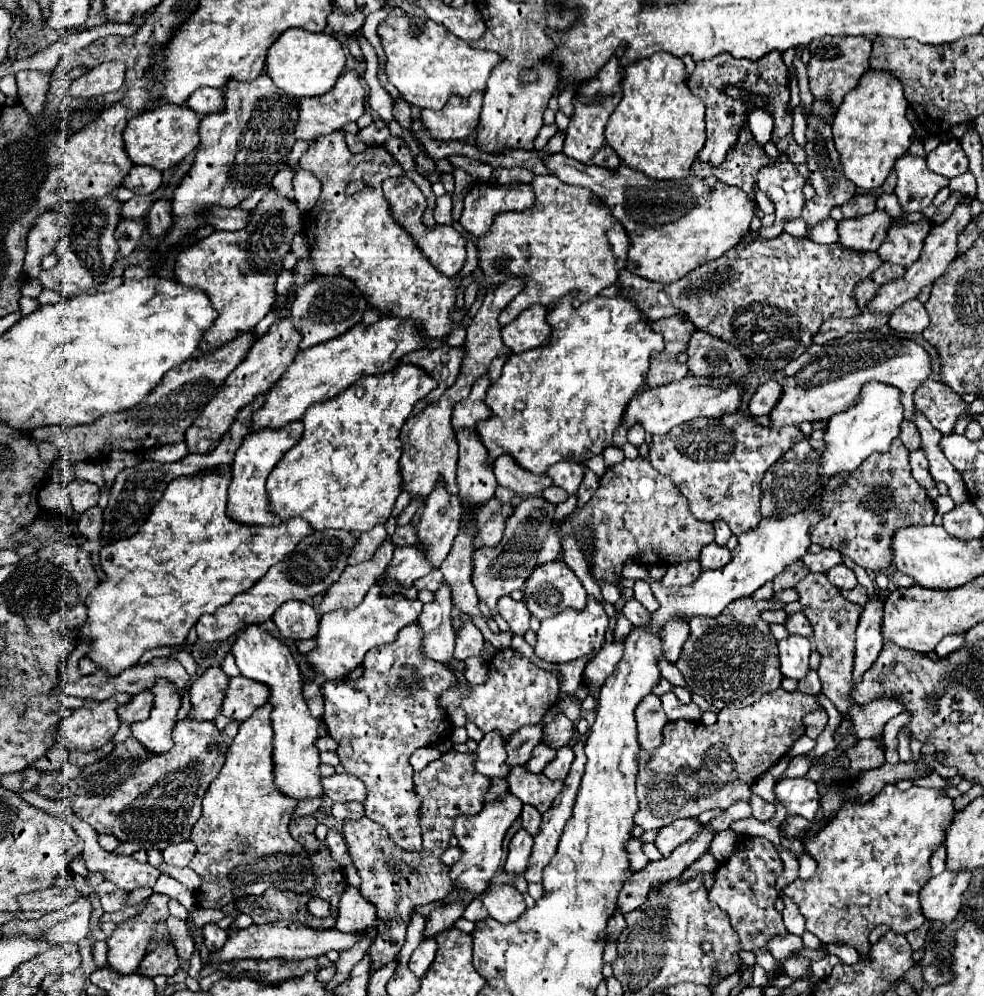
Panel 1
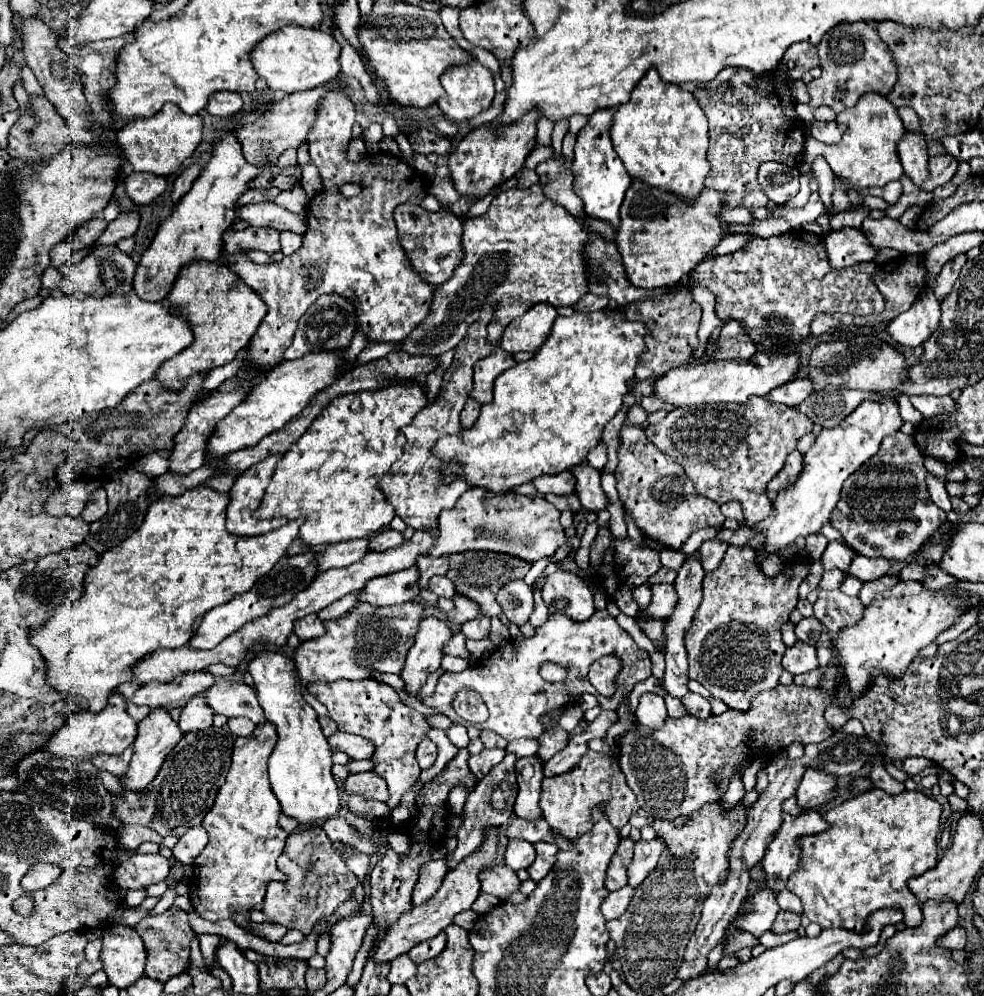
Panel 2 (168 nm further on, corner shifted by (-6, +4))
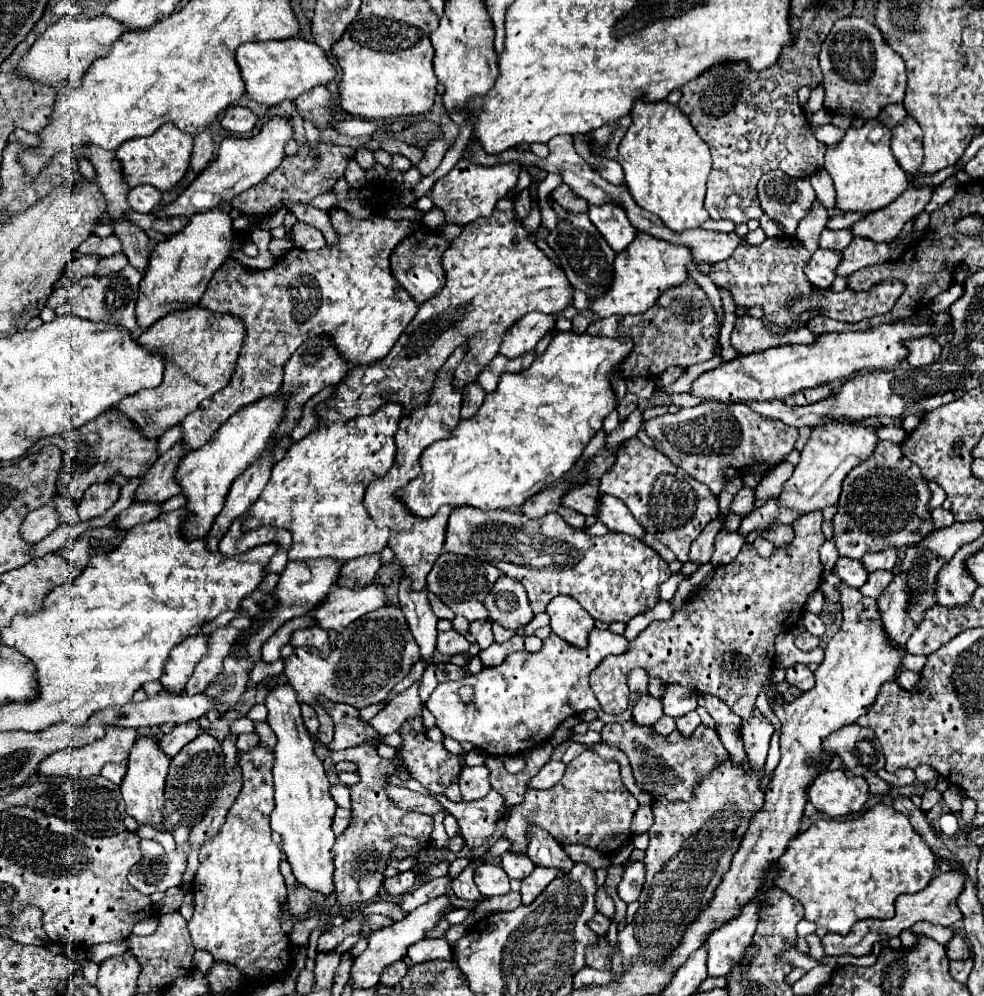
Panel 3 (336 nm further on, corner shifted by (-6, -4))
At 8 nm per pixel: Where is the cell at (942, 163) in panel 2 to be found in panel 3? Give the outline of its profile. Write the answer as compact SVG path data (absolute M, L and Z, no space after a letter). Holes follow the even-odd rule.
M909 187L891 205L887 205L887 209L867 213L861 221L857 221L851 227L853 235L867 237L871 241L893 241L901 233L903 225L925 209L933 191L935 187Z

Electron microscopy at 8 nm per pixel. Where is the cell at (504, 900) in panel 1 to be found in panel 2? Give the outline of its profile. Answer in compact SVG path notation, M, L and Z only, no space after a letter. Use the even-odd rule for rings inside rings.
M493 865L491 869L483 869L483 873L479 873L479 881L481 881L481 891L495 895L499 899L519 891L521 885L515 871L507 865Z

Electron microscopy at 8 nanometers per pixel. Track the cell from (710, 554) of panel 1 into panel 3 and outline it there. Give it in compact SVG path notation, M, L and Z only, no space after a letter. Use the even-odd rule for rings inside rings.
M771 499L765 507L759 507L759 509L753 509L747 517L743 517L741 521L741 527L739 527L739 533L743 537L747 537L751 531L763 531L771 525L791 525L793 523L793 517L791 513L783 513L783 517L779 517L777 509L775 509L775 499Z

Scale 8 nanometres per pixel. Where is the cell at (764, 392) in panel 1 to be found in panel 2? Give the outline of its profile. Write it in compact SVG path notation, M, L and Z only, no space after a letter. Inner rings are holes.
M797 379L797 381L791 381L787 385L781 385L777 389L773 389L767 399L769 401L775 401L775 403L783 403L783 405L789 405L789 407L797 407L801 401L805 401L809 395L813 393L811 389L811 381L807 379Z

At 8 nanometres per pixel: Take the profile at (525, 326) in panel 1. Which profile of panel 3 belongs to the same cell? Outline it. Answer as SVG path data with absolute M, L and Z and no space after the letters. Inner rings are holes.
M529 313L525 317L521 317L503 337L501 349L499 353L509 357L509 359L517 359L523 353L531 351L547 333L551 333L555 329L555 317L547 315L547 313Z

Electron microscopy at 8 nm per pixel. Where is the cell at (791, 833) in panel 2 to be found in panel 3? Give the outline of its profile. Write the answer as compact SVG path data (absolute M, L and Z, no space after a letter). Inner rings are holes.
M771 863L771 867L767 869L767 873L765 873L765 877L763 877L763 883L761 883L761 887L757 889L755 897L741 907L741 913L739 913L737 917L733 917L731 921L727 921L723 927L719 927L715 933L711 933L711 937L707 939L707 953L709 953L707 971L709 971L711 977L727 975L727 973L733 969L733 965L741 961L741 957L743 957L743 953L747 951L747 947L751 945L753 935L755 935L755 929L757 929L757 925L759 925L759 913L761 913L759 909L765 907L763 893L767 893L769 889L775 887L775 877L777 877L779 873L781 873L781 867L779 867L777 863Z

